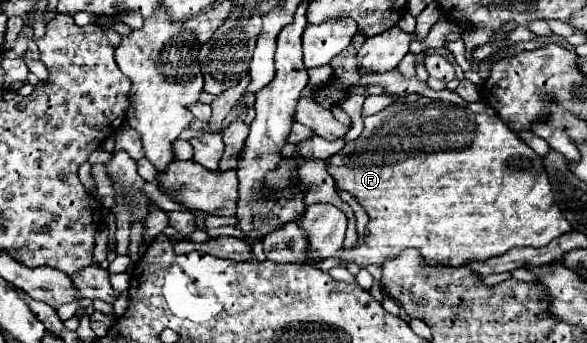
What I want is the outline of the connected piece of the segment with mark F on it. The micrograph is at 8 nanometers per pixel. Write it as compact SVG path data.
M417 98L417 100L409 100L409 102L395 102L393 106L385 108L383 112L375 114L375 116L367 116L365 118L365 128L361 132L361 136L353 142L349 142L341 152L337 152L331 162L327 162L327 172L333 176L335 180L335 188L337 190L345 190L349 192L361 206L363 210L369 214L369 222L365 228L365 236L363 242L355 244L351 250L341 248L333 258L327 260L327 270L341 264L357 264L357 266L369 266L369 264L383 264L389 258L399 256L405 248L417 248L423 256L425 266L451 266L451 268L459 268L465 266L469 262L483 262L495 256L501 256L503 252L519 246L547 246L553 238L559 238L561 234L569 232L571 226L569 222L563 218L563 214L559 212L559 206L553 202L553 194L551 194L551 184L547 178L547 172L543 168L541 156L537 156L515 132L511 132L503 120L499 116L489 116L489 114L475 114L475 112L467 112L467 108L463 106L453 106L441 100L431 100L431 98Z

